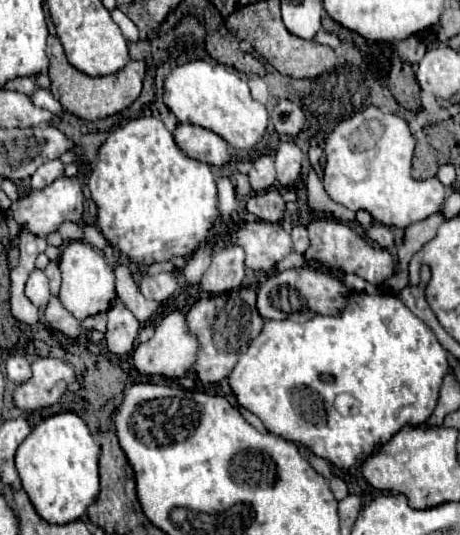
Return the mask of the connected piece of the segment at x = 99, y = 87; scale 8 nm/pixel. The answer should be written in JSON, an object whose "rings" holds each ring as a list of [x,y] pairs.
{"rings":[[[57,36],[47,38],[47,56],[49,56],[49,78],[51,78],[49,90],[51,90],[53,98],[57,98],[67,112],[71,112],[83,120],[101,120],[101,118],[113,116],[113,114],[125,110],[129,104],[133,104],[141,94],[145,62],[129,60],[125,64],[125,68],[121,68],[115,74],[91,78],[67,62],[67,56],[65,56],[63,46]]]}

